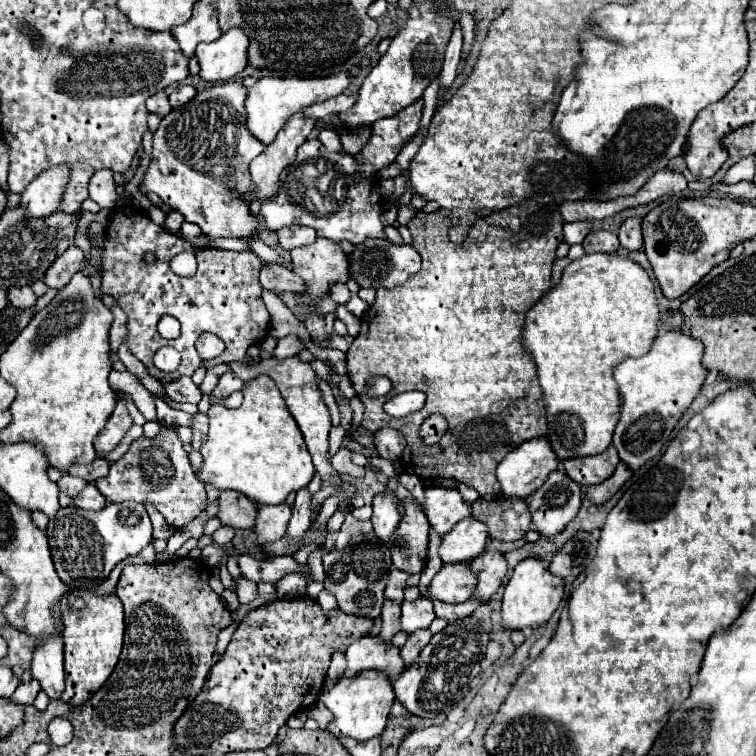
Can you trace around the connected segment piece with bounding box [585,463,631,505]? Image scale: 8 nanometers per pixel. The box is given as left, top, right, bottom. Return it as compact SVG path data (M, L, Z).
M619 463L619 467L615 469L615 473L613 473L607 481L603 481L603 483L599 483L599 485L587 487L585 497L587 497L591 503L595 503L595 505L603 505L605 501L609 501L609 499L621 489L621 485L623 485L629 477L631 477L631 471L629 471L623 463Z

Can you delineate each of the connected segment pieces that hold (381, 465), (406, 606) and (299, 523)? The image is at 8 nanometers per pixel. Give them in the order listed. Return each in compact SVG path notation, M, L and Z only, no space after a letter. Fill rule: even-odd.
M380 456L370 458L372 466L376 467L380 472L385 474L389 479L398 476L393 467L392 461L381 458Z
M417 599L413 603L403 603L401 605L401 631L411 635L419 629L427 629L431 621L435 619L433 613L433 603L429 599Z
M301 489L301 491L297 491L293 515L291 515L285 535L293 541L299 541L309 527L311 527L311 495L307 489Z

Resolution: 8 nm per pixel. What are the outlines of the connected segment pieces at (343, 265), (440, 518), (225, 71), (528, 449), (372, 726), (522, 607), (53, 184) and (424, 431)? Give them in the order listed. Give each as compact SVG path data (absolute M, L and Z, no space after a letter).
M315 239L313 245L291 249L291 265L293 265L293 273L297 273L307 283L307 291L297 293L297 301L305 307L311 307L311 305L317 307L321 303L321 299L329 293L331 285L349 281L347 255L341 251L341 247L337 243L327 241L327 239Z
M431 487L425 489L425 503L419 503L429 519L429 525L439 533L449 533L461 519L471 515L471 505L463 503L457 489Z
M229 29L213 43L199 43L199 77L207 83L225 83L247 67L249 39L239 29Z
M543 437L523 443L497 465L501 495L509 499L529 497L545 483L547 475L555 471L557 465L559 461Z
M365 671L363 675L357 675L353 679L339 679L337 685L331 691L323 691L319 699L333 713L333 721L327 727L333 739L351 737L357 741L367 741L383 733L389 717L389 709L395 701L395 693L393 693L391 681L383 673Z
M523 559L515 569L511 579L505 585L501 601L501 627L507 631L521 631L525 627L545 625L553 611L563 599L563 579L549 573L549 569L539 559Z
M65 165L41 173L21 193L21 207L27 211L27 217L45 217L55 213L63 189L67 185L67 179L69 179L69 171Z
M431 415L423 421L419 429L419 437L431 445L431 443L437 443L445 431L447 431L447 421L441 415Z

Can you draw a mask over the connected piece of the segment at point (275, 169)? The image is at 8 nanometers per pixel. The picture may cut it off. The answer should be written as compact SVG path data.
M295 113L279 131L275 141L267 145L261 155L257 155L251 165L249 173L253 179L253 191L243 195L247 201L253 199L267 199L275 195L279 189L279 175L281 171L295 161L297 147L307 141L311 129L315 127L313 119L305 119L303 113Z

